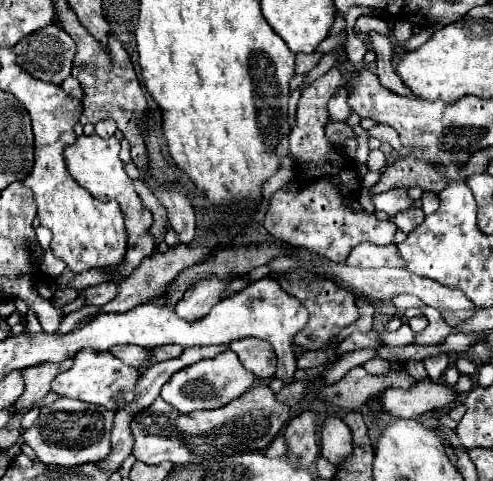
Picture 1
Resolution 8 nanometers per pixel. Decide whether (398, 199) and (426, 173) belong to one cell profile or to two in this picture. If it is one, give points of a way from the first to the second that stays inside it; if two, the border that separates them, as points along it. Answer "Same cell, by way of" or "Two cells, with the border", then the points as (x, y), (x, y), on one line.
Two cells, with the border (372, 195), (378, 195), (382, 192), (390, 191), (392, 188), (404, 187), (409, 189)

